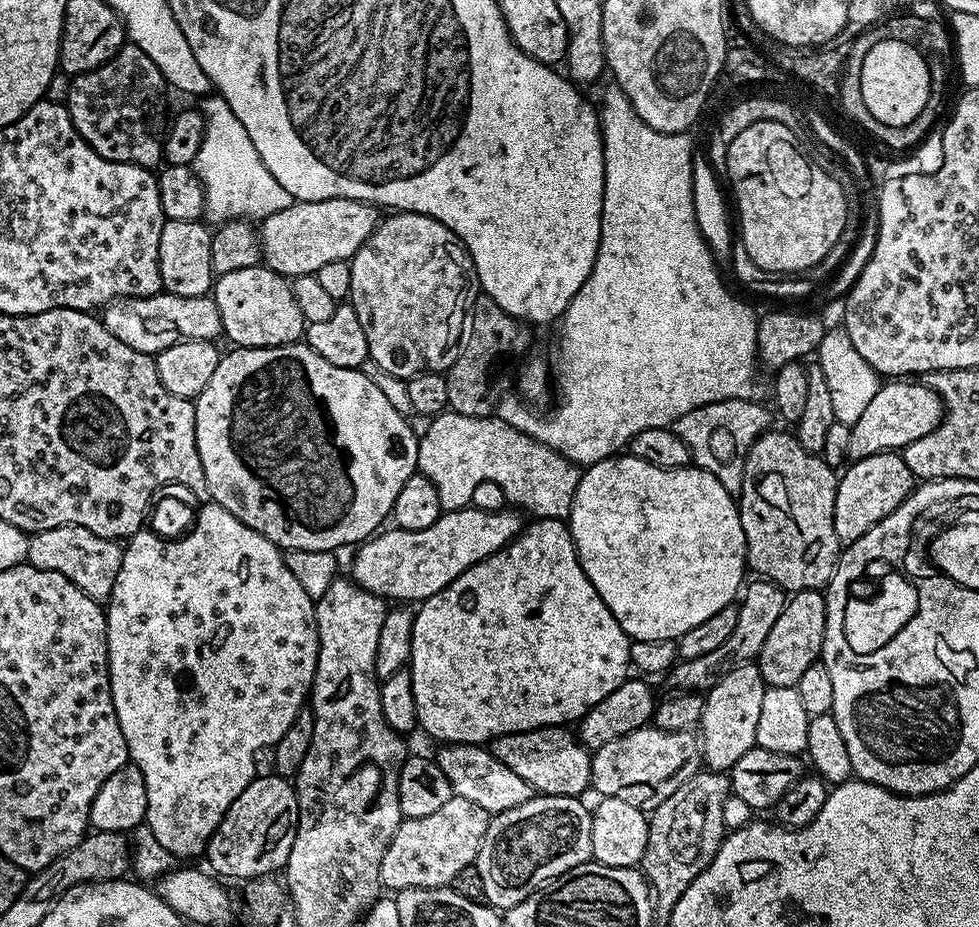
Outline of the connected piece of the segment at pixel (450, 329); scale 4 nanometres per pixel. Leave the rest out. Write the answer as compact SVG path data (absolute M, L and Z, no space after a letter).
M397 212L385 215L376 229L362 242L350 261L352 273L350 274L350 290L352 291L350 303L358 314L358 322L362 322L362 330L366 330L366 342L368 343L368 355L386 374L394 374L401 378L411 378L417 376L419 372L438 372L443 373L452 367L456 361L456 353L460 346L460 338L464 335L464 313L466 311L466 299L464 300L464 291L468 288L468 279L471 281L474 276L472 259L465 250L464 243L456 237L442 222L438 222L429 216L423 216L417 212Z

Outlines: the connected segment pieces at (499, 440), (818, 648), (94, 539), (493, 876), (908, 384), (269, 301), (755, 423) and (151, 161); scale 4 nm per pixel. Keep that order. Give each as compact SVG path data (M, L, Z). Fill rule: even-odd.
M445 410L431 417L429 424L432 425L419 437L416 466L419 475L434 482L444 512L469 507L478 482L494 482L502 486L509 505L525 513L533 512L533 517L549 520L571 517L574 494L582 475L573 460L567 460L550 446L519 432L495 415L467 416Z
M820 590L794 592L787 597L778 622L774 622L758 655L758 667L769 688L795 688L798 678L811 664L817 663L824 646L826 596Z
M77 524L58 526L54 530L42 530L29 539L27 563L42 570L54 570L62 574L82 594L99 602L107 601L114 590L118 570L122 566L124 549L115 540L107 540Z
M539 794L533 795L531 798L525 798L521 804L514 806L505 812L497 812L488 821L488 829L482 838L482 846L478 850L474 865L478 870L478 874L482 878L482 887L485 891L485 901L491 907L497 910L507 910L518 906L518 902L522 902L528 897L535 888L540 888L543 884L553 880L555 876L566 874L566 870L570 870L579 864L587 864L592 860L592 814L589 805L584 805L585 801L579 796L542 796Z
M892 378L881 383L878 394L866 406L862 418L850 426L848 460L870 458L870 454L894 452L926 438L943 421L946 415L944 401L933 388L912 378Z
M257 266L246 270L230 270L230 274L216 276L214 280L214 299L224 327L223 335L229 336L233 345L241 348L273 348L283 344L297 343L305 335L306 321L298 302L292 293L292 285L267 266Z
M726 399L722 402L710 403L708 406L700 406L698 407L698 409L690 411L689 414L684 414L682 418L676 420L675 423L672 425L673 431L678 434L678 436L682 438L684 442L686 442L688 448L691 449L693 463L697 467L705 469L706 471L714 474L714 476L718 478L720 482L722 482L723 486L726 487L727 492L732 494L733 496L739 495L739 492L741 490L742 478L744 477L745 458L748 456L749 451L752 449L754 442L757 440L758 437L760 437L761 433L769 431L771 429L771 426L773 425L771 424L772 416L774 420L773 411L770 408L768 410L760 403L761 401L758 400Z
M128 42L102 66L71 77L66 107L81 138L102 158L119 164L137 164L149 170L164 155L168 96L162 70L142 54L137 44Z

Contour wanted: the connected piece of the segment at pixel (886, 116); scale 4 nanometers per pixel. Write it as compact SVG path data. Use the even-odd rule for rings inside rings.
M882 41L865 54L861 76L863 101L880 124L902 128L914 122L928 102L930 82L923 54L908 44Z

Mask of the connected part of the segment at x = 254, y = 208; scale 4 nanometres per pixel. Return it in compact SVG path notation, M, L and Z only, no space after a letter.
M211 95L205 98L204 105L202 105L204 137L194 165L196 176L204 187L204 216L213 225L219 226L226 220L247 218L249 221L256 222L270 214L278 214L282 210L286 210L286 206L294 203L291 194L280 185L278 178L274 178L274 174L270 174L270 170L266 170L266 162L262 162L254 142L250 142L250 134L246 134L246 126L242 126L242 122L238 122L234 110L230 110L230 106L220 95Z

